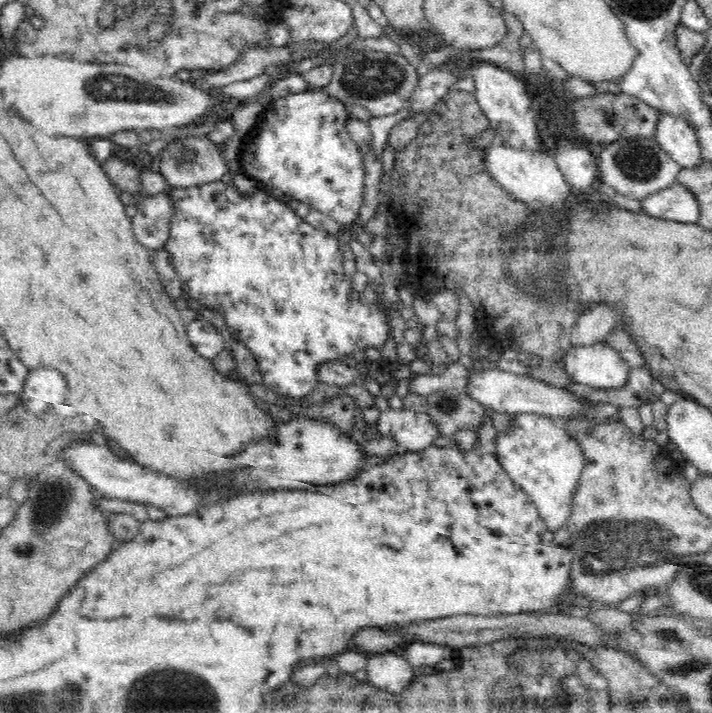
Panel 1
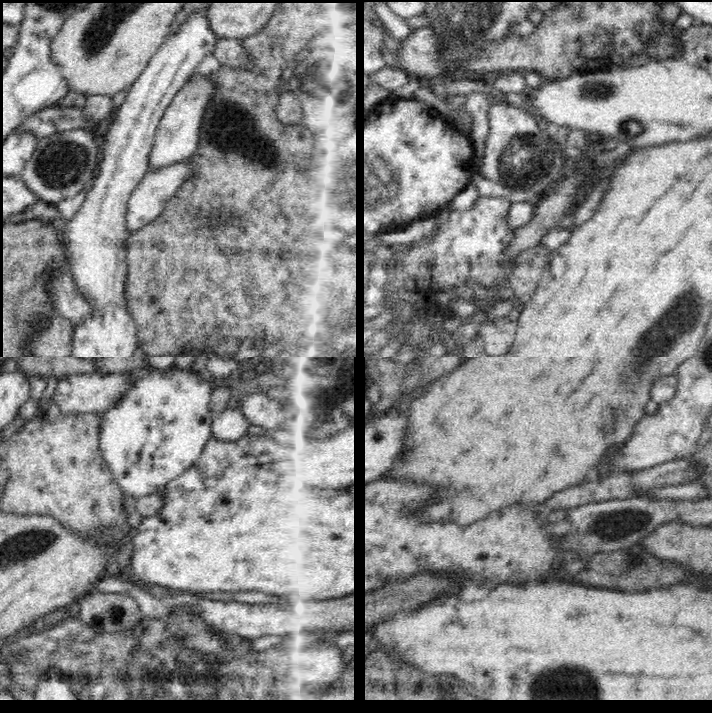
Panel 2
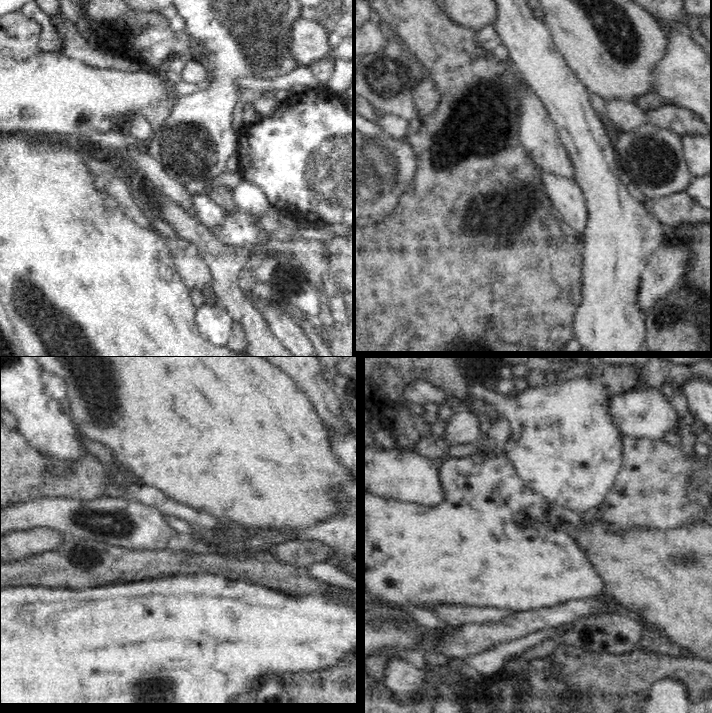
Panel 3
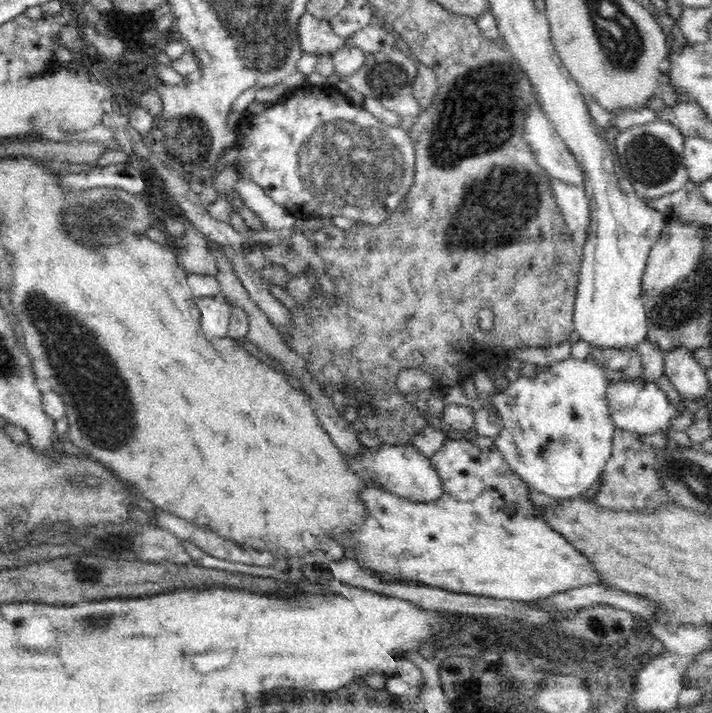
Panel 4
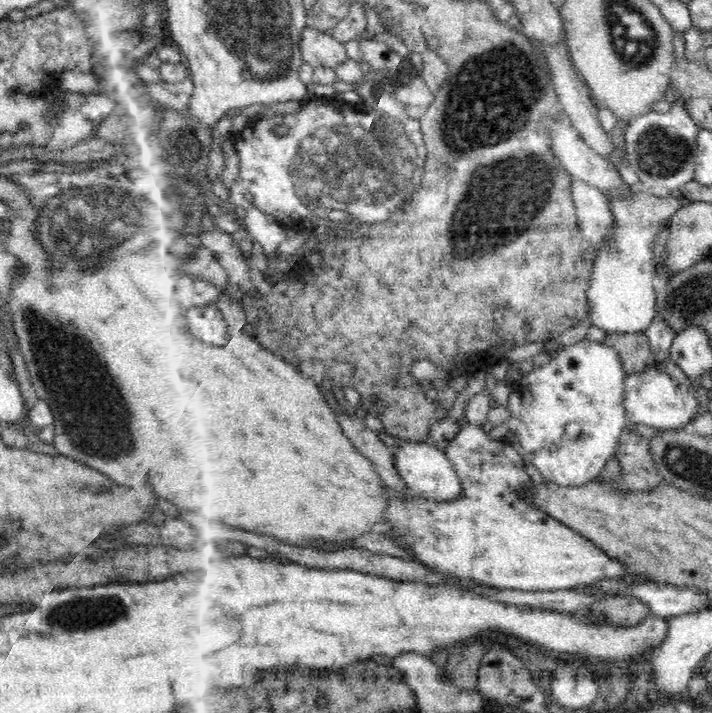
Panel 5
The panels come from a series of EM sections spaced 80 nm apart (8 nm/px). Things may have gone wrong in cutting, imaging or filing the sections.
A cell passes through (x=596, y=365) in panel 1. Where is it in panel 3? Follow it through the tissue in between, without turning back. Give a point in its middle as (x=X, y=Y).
(x=620, y=236)

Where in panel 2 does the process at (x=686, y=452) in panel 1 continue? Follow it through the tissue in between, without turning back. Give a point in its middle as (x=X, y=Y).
(x=4, y=395)

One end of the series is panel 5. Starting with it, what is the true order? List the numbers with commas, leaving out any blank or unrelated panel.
5, 4, 3, 2, 1

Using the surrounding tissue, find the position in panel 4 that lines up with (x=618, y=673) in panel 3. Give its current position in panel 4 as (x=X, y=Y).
(x=605, y=665)

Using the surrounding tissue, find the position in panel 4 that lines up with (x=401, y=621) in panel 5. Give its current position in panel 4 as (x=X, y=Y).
(x=392, y=629)

